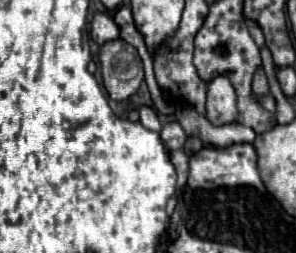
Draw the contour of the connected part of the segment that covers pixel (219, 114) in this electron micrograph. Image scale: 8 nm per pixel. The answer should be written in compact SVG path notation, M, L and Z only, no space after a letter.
M217 75L207 87L207 119L213 125L233 123L237 119L237 93L225 75Z

